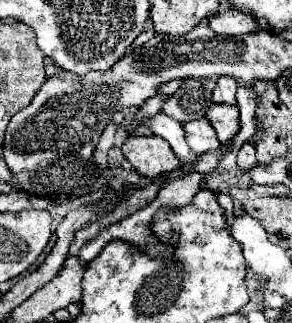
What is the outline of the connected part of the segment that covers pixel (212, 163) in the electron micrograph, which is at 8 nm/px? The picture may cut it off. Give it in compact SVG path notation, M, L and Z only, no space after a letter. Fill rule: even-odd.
M221 145L221 149L217 149L217 151L203 153L197 165L183 165L183 169L193 169L193 171L199 171L199 173L211 173L211 171L217 167L217 161L219 161L219 157L221 157L221 151L225 151L223 145Z

